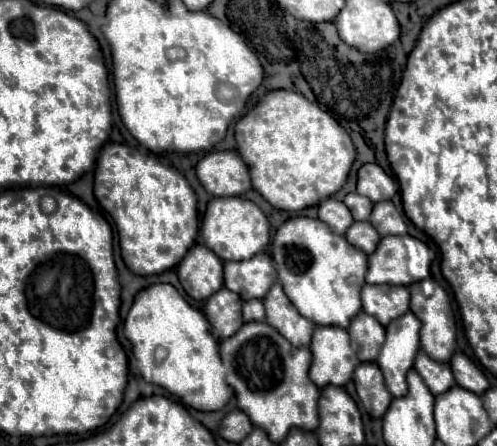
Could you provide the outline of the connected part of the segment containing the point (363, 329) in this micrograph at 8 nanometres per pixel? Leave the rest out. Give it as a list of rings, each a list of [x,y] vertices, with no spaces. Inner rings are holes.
[[[360,311],[350,321],[350,341],[354,343],[354,351],[360,361],[374,361],[384,343],[384,327],[368,313]]]

